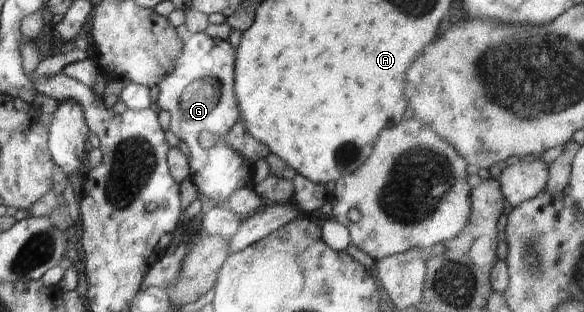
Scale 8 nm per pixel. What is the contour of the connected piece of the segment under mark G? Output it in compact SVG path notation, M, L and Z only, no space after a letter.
M205 31L191 33L183 39L181 52L173 62L173 66L165 72L163 80L156 85L159 88L156 104L167 110L171 116L169 130L189 148L189 179L198 188L200 197L208 203L217 205L226 205L229 195L236 188L242 186L253 188L255 185L252 165L227 142L230 128L243 117L234 91L235 59L236 50L228 41L213 38Z

